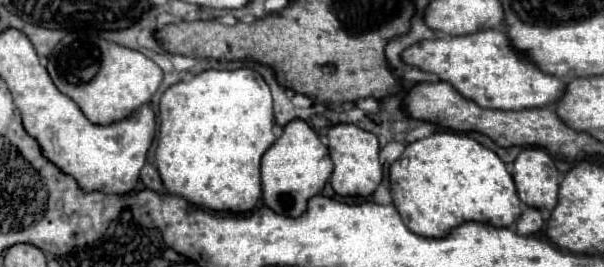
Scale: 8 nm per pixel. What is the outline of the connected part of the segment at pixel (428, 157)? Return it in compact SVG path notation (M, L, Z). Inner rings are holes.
M435 132L423 140L415 140L411 144L405 146L405 152L401 154L399 160L395 160L389 168L389 180L391 180L391 194L393 194L393 204L397 206L405 226L409 226L409 230L413 230L415 234L421 234L421 236L427 236L427 238L443 238L445 234L449 234L453 230L453 226L461 226L461 222L469 222L469 220L475 220L475 222L489 222L493 226L511 226L519 214L521 214L521 200L517 196L517 190L515 190L515 184L513 184L513 176L507 172L503 160L489 148L485 148L483 144L479 144L477 140L471 138L468 134L460 134L457 132Z

